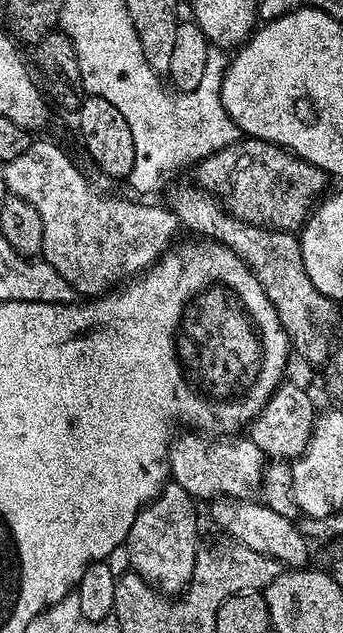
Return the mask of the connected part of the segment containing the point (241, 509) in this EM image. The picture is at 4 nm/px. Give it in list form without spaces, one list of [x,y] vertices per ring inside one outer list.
[[[215,499],[210,502],[210,505],[212,519],[223,528],[220,530],[231,540],[245,547],[253,547],[253,551],[261,551],[269,555],[283,567],[303,567],[308,564],[308,538],[299,532],[292,518],[277,515],[275,509],[255,499]]]

